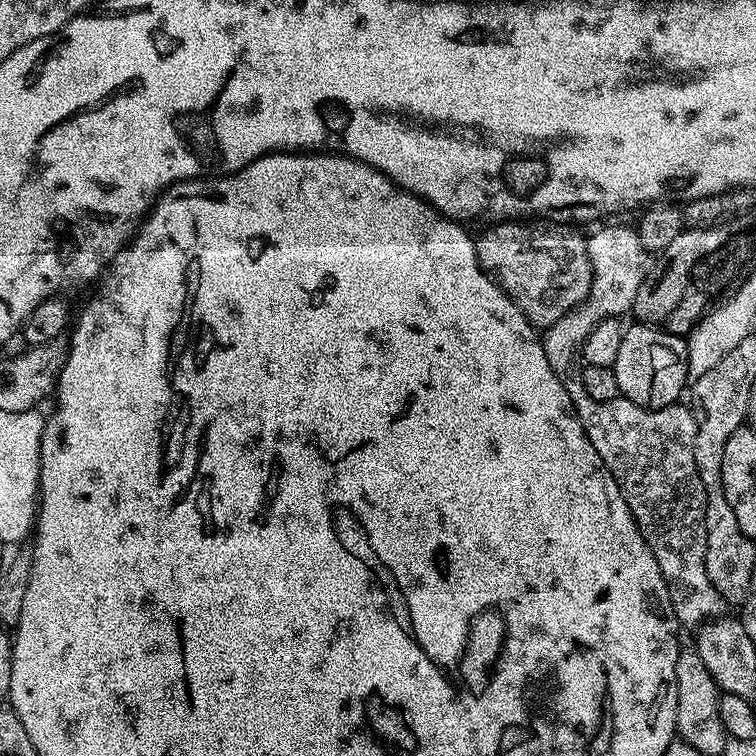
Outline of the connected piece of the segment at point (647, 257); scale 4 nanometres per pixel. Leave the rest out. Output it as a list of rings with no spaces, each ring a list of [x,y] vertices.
[[[616,222],[605,223],[600,226],[605,228],[600,228],[593,236],[587,237],[588,257],[592,263],[592,289],[583,304],[579,304],[573,312],[563,316],[543,333],[544,353],[546,362],[550,362],[550,370],[554,370],[562,386],[566,386],[566,394],[570,394],[570,402],[577,418],[582,422],[594,450],[598,450],[598,458],[602,458],[602,462],[618,482],[622,498],[632,512],[646,546],[650,546],[650,554],[654,554],[658,570],[662,570],[676,621],[681,629],[696,630],[701,624],[725,615],[726,605],[706,574],[706,494],[702,478],[698,478],[698,470],[694,466],[696,417],[693,409],[683,408],[683,403],[680,402],[665,408],[643,408],[623,398],[610,402],[594,402],[594,398],[586,394],[586,386],[582,386],[582,368],[578,361],[590,330],[594,330],[598,321],[605,320],[607,316],[620,318],[623,317],[623,312],[631,313],[632,303],[638,298],[638,290],[654,263],[653,257],[642,246],[640,233],[635,227],[627,228],[624,224],[612,223]]]

